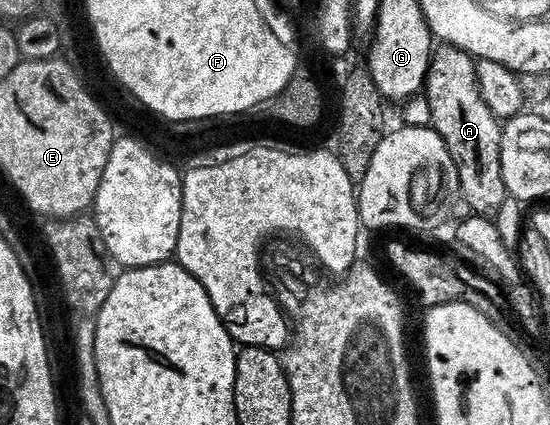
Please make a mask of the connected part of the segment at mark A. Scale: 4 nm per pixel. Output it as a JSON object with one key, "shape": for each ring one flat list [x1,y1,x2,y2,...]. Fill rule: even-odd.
{"shape":[[440,47,428,68,426,103,432,112,431,128,442,135,460,172,460,192,473,214,496,215,509,198,502,179,502,125,486,107,478,87,476,61,461,49]]}

